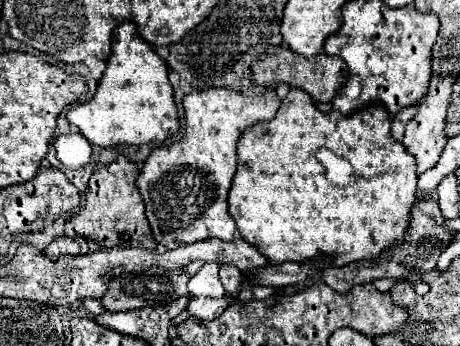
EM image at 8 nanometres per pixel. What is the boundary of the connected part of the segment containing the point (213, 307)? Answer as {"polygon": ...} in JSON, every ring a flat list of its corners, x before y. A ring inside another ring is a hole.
{"polygon":[[225,294,225,296,221,296,221,298,191,298,187,310,189,310,193,316,201,318,201,320,215,320,215,318,219,318,219,316,225,312,225,308,227,308,235,298,237,298,237,296,233,296,233,294]]}

